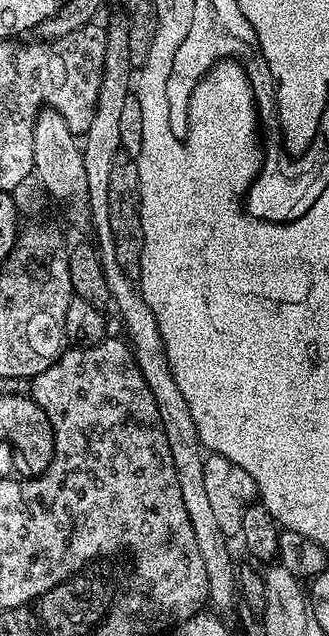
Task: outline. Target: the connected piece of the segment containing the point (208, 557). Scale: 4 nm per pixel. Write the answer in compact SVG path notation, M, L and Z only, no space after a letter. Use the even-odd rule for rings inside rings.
M119 18L112 24L106 25L107 45L105 46L105 62L103 63L103 77L101 78L101 90L97 94L97 110L93 110L93 123L89 125L89 130L81 137L81 147L83 150L83 161L85 162L85 179L89 182L89 202L91 203L91 222L90 227L95 228L94 239L97 241L97 251L99 260L105 270L105 282L109 282L109 294L111 295L111 304L113 308L119 311L119 320L123 323L125 339L131 346L131 353L135 355L137 366L157 402L159 417L165 430L165 438L169 442L169 454L173 454L173 466L177 470L177 486L181 486L181 499L185 501L185 512L189 514L189 522L193 526L193 538L197 538L197 550L201 554L201 562L205 562L205 578L207 579L207 595L209 604L216 613L224 614L231 607L234 609L237 604L237 564L231 561L231 552L227 549L229 538L221 530L221 525L217 523L217 517L213 515L213 509L209 503L209 498L205 491L205 466L204 457L199 456L201 445L197 426L193 426L193 413L189 410L189 405L185 403L185 398L181 395L181 390L177 387L177 382L173 382L173 370L169 370L169 362L165 354L165 346L161 338L161 332L157 330L157 322L153 318L153 312L145 302L145 298L139 295L136 281L130 280L121 270L117 262L115 253L115 243L113 242L113 230L109 226L109 202L107 201L107 191L109 190L109 174L113 170L113 158L121 151L120 137L120 115L124 109L124 103L129 95L129 89L133 84L133 69L129 62L129 30L127 29L126 19Z

